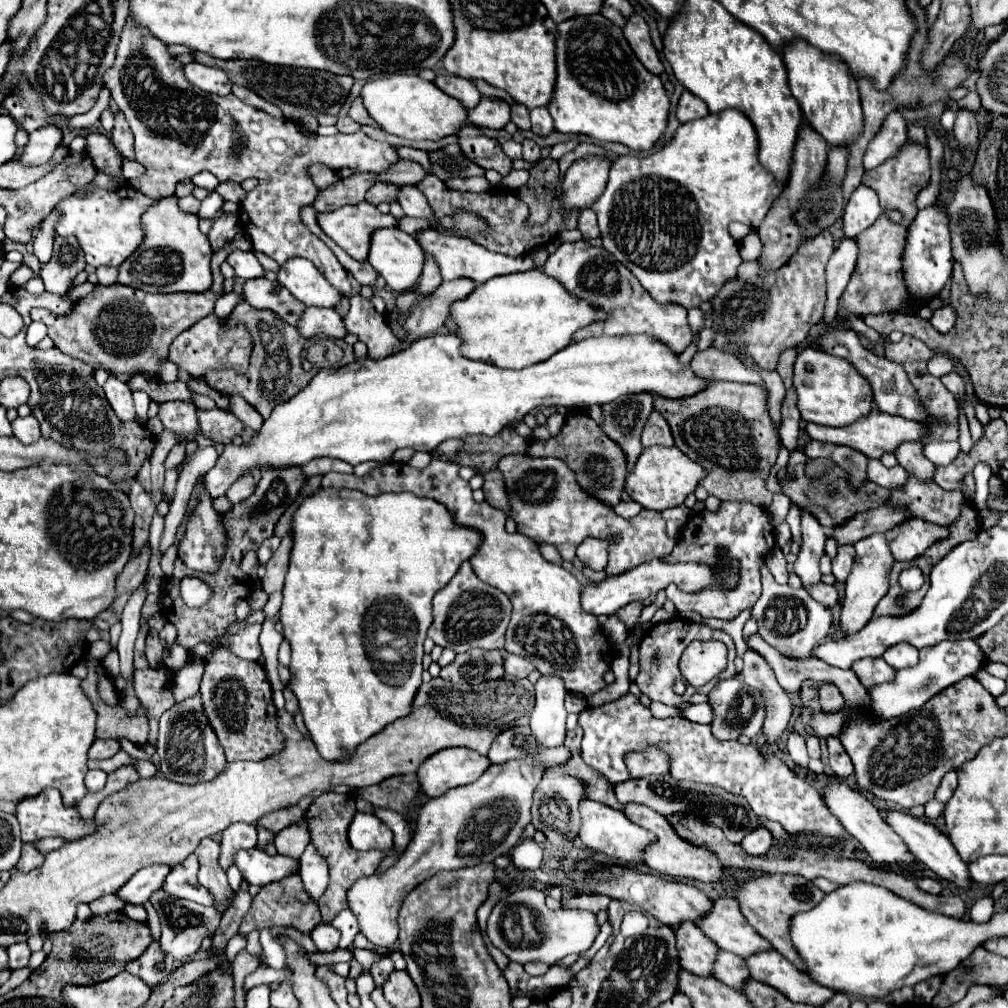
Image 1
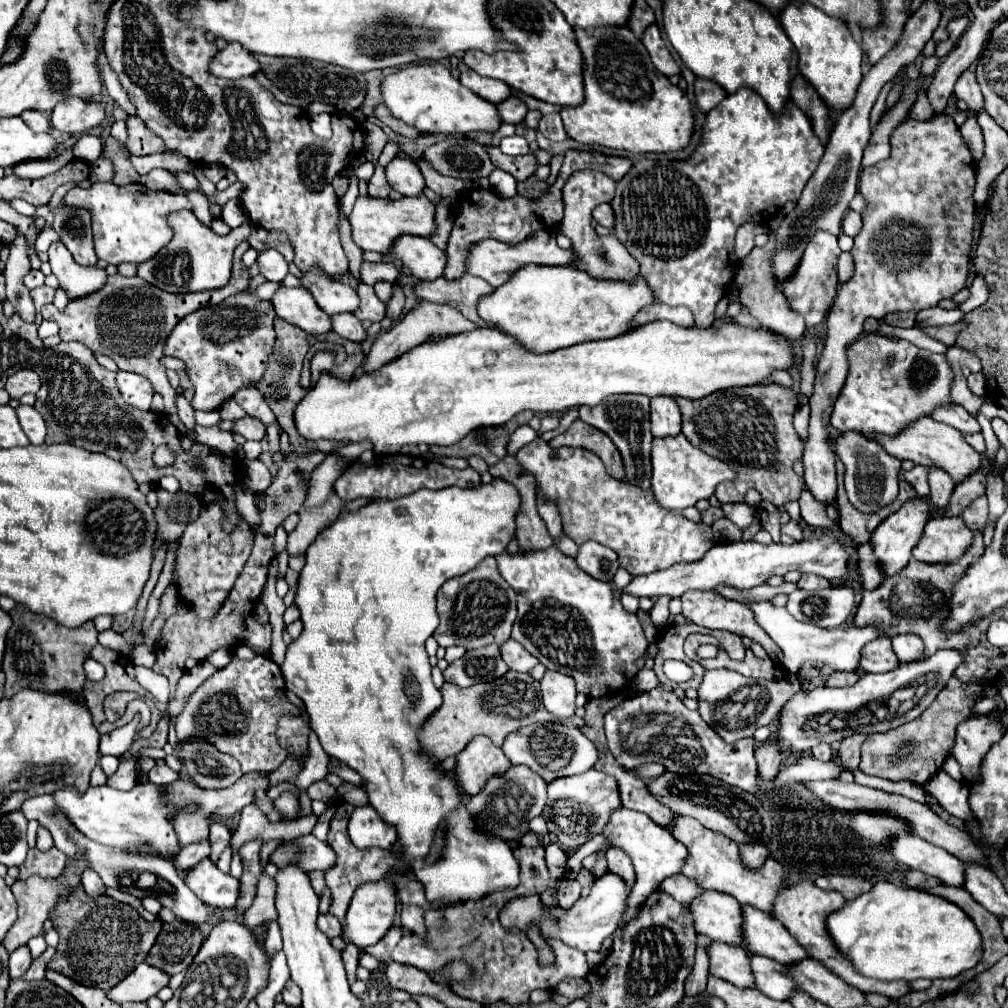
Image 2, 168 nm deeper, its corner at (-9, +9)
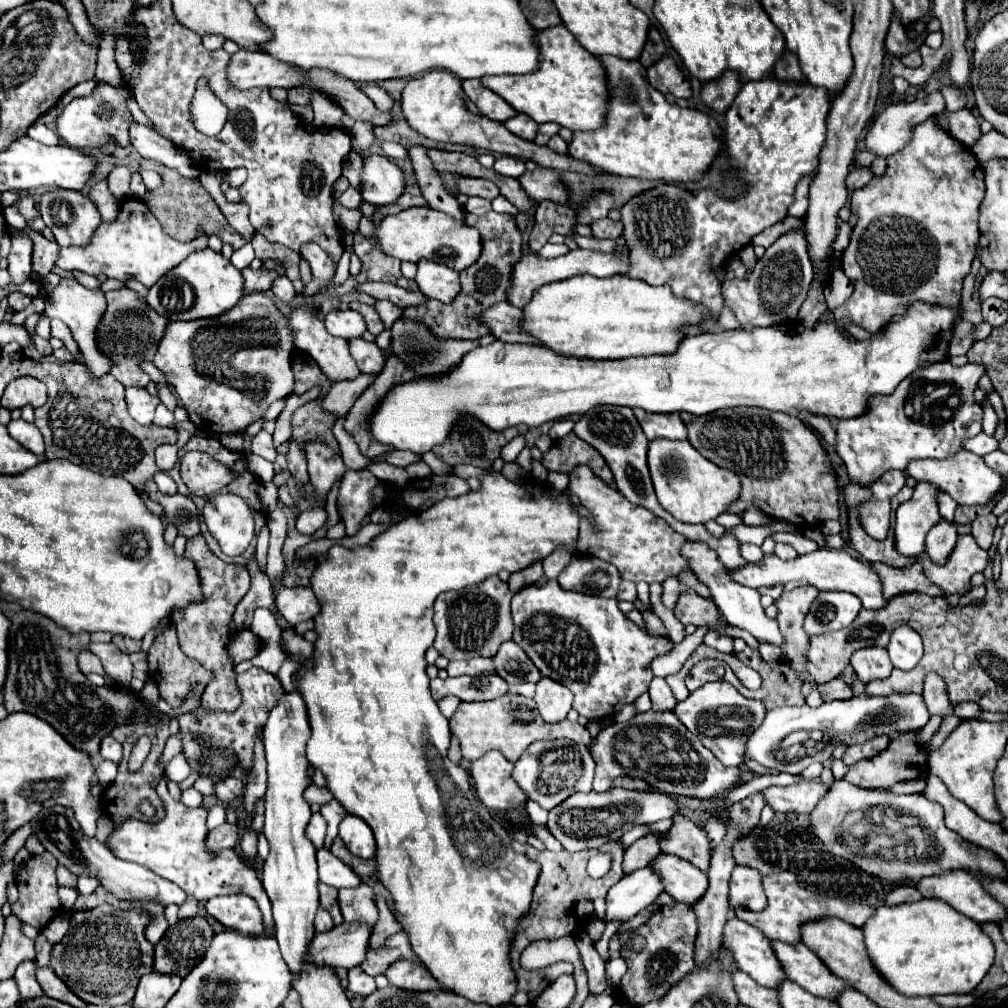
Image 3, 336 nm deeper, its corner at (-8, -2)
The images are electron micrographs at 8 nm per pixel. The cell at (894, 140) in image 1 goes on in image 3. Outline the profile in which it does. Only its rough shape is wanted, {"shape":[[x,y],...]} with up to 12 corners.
{"shape":[[853,167],[847,189],[865,187],[873,175],[869,169]]}

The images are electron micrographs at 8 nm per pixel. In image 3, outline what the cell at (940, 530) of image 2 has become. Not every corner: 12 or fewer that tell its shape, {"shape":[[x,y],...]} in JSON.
{"shape":[[961,535],[945,567],[919,561],[947,595],[971,591],[971,577],[989,565],[989,553]]}

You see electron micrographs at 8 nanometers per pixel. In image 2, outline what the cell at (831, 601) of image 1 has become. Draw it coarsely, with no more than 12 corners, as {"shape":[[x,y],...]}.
{"shape":[[802,574],[798,586],[806,590],[830,588],[830,580]]}

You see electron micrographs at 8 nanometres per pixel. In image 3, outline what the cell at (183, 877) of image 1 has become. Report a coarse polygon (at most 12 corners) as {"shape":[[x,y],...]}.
{"shape":[[247,895],[213,897],[205,911],[229,929],[263,935],[263,915]]}

